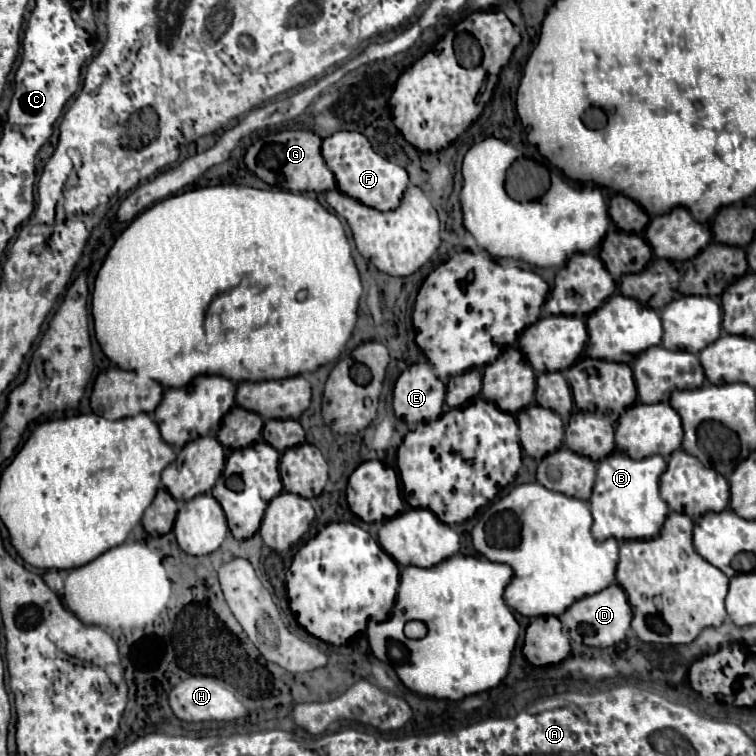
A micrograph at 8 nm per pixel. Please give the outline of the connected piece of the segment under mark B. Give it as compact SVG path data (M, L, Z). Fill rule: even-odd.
M611 454L603 458L597 466L597 478L591 494L591 514L593 514L593 536L603 538L655 538L659 534L669 506L659 496L659 476L665 470L663 456L647 456L643 460L633 460L627 456Z

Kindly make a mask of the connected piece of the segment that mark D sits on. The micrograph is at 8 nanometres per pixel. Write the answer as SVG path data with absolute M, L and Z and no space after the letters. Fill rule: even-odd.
M615 584L609 586L607 590L601 590L599 594L593 594L591 598L581 598L579 602L575 602L575 606L571 606L571 610L561 614L561 622L573 634L573 638L581 638L583 644L599 646L599 648L607 648L621 642L629 630L631 618L633 612L629 608L627 596Z

